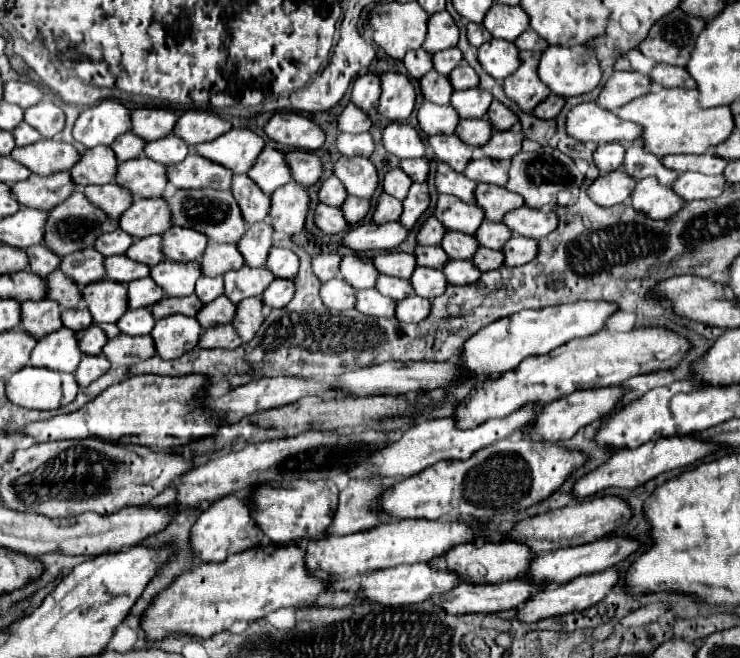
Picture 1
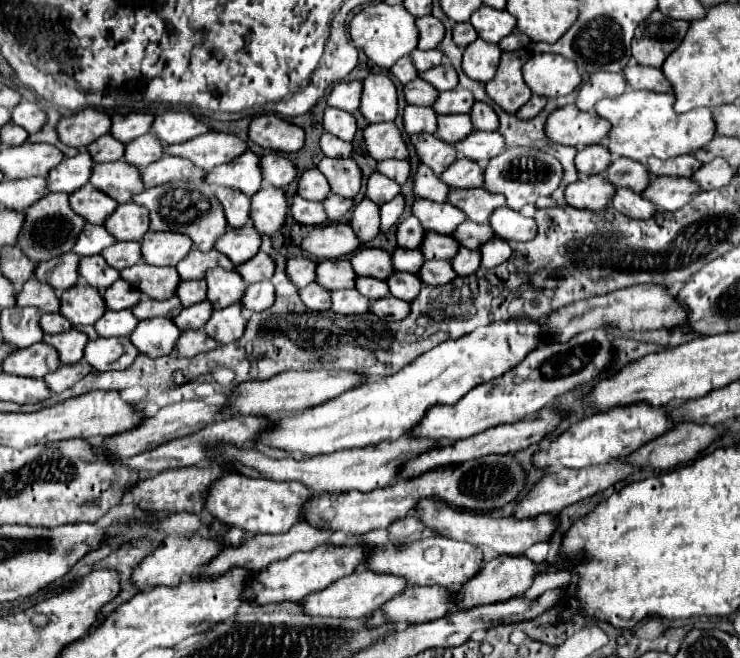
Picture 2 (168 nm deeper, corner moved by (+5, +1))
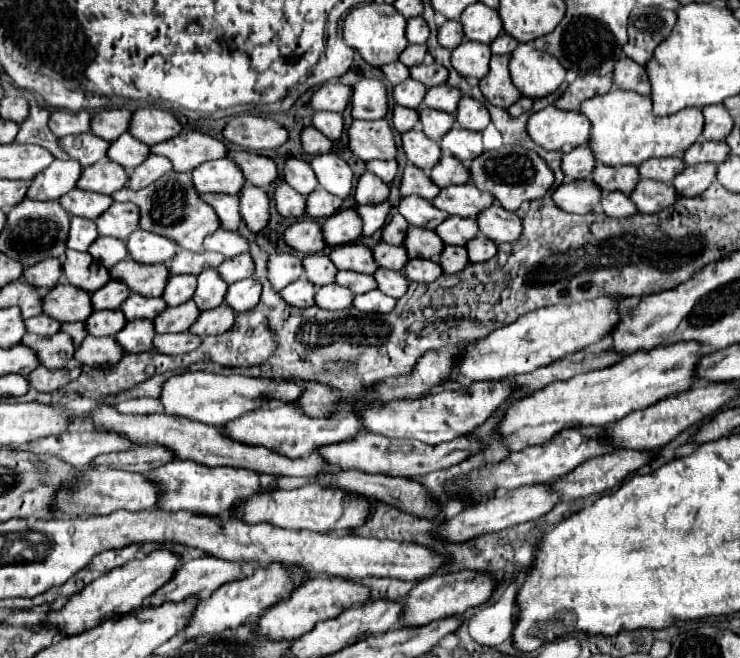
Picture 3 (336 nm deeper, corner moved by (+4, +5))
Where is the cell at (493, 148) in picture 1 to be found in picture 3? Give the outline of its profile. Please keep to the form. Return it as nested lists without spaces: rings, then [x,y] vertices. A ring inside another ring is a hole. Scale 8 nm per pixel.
[[[454,125],[438,143],[442,153],[446,155],[454,155],[460,161],[472,161],[476,159],[484,147],[482,147],[482,135],[476,131],[466,131],[460,129],[458,125]]]

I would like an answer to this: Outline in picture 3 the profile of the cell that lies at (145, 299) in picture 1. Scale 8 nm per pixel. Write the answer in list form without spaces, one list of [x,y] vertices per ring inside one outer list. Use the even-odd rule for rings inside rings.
[[[110,281],[106,287],[100,287],[92,293],[92,309],[118,309],[124,303],[126,295],[130,295],[130,289],[124,283]]]

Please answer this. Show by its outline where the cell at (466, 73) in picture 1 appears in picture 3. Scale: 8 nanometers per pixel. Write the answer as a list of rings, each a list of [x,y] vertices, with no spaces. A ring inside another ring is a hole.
[[[438,63],[416,65],[416,67],[410,67],[410,77],[420,81],[420,83],[424,83],[426,87],[434,87],[434,85],[446,83],[448,71],[442,65],[438,65]]]

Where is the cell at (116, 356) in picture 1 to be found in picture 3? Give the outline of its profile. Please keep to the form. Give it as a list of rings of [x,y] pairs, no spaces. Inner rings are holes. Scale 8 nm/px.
[[[86,335],[74,353],[74,359],[80,365],[88,365],[88,367],[114,365],[120,361],[120,357],[122,357],[122,347],[118,347],[114,337],[94,339],[92,335]]]

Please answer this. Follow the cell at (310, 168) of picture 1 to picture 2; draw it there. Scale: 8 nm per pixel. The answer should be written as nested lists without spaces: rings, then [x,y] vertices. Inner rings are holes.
[[[279,153],[263,155],[261,169],[263,169],[263,179],[281,189],[287,189],[291,185],[291,181],[297,177],[295,163]]]

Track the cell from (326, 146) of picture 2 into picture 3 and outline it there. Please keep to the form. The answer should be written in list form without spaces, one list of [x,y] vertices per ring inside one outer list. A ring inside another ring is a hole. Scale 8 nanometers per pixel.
[[[304,127],[300,133],[300,141],[302,141],[302,149],[310,155],[322,155],[322,153],[330,153],[332,151],[332,141],[326,139],[320,131],[316,131],[314,127]]]

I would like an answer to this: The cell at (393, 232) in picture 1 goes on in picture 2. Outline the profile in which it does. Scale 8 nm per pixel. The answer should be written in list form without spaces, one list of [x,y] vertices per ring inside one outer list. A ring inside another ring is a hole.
[[[331,221],[325,227],[315,227],[305,239],[303,247],[315,255],[317,259],[337,259],[343,255],[351,255],[361,247],[361,239],[357,239],[353,227],[349,223]]]

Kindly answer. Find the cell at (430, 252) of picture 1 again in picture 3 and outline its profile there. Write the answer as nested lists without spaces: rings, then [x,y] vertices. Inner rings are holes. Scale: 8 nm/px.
[[[380,241],[374,247],[374,259],[380,267],[386,267],[392,271],[402,271],[408,261],[408,255],[406,255],[404,247],[394,247],[394,245]]]

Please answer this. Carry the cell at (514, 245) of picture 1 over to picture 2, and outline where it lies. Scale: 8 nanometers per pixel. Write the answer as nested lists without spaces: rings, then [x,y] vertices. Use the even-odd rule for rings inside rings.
[[[493,237],[485,245],[481,245],[479,251],[481,251],[481,267],[485,267],[485,269],[493,269],[493,267],[505,263],[513,253],[511,245],[497,237]]]

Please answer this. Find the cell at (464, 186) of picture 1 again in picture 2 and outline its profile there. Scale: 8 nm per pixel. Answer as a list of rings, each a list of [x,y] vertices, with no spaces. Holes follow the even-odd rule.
[[[423,163],[419,165],[415,173],[415,195],[417,197],[441,203],[447,199],[449,191],[451,187],[445,187],[445,183],[441,183],[441,177],[435,177],[435,173],[429,171],[429,167],[425,167]]]

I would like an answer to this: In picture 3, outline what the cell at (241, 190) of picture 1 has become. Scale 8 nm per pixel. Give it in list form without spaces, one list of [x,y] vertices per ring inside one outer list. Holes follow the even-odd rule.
[[[206,193],[202,195],[202,199],[218,213],[222,229],[236,231],[240,227],[242,217],[240,217],[240,207],[238,207],[238,197],[222,195],[222,193]]]

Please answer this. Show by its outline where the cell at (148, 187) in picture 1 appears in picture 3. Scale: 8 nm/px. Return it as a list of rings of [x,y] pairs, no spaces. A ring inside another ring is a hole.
[[[102,159],[102,161],[82,169],[82,175],[80,175],[76,187],[82,191],[100,191],[104,195],[112,195],[114,191],[122,189],[126,185],[126,181],[128,181],[128,175],[118,163]],[[88,187],[96,187],[96,189],[88,189]]]

